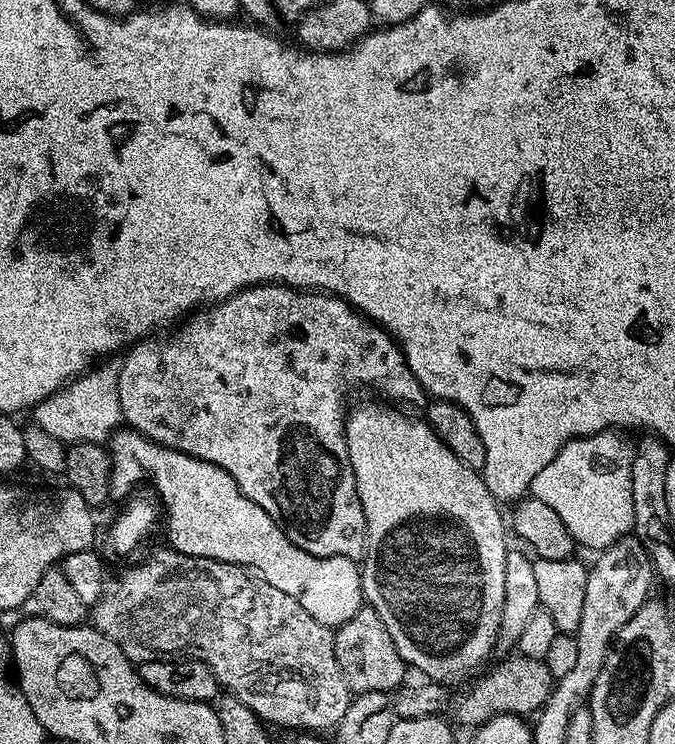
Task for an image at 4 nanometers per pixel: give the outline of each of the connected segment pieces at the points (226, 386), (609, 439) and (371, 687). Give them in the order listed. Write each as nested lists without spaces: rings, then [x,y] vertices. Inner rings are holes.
[[[255,284],[253,288],[244,288],[224,300],[217,300],[215,304],[209,304],[191,313],[176,330],[176,336],[170,337],[169,340],[144,338],[131,345],[123,353],[124,361],[119,361],[118,364],[120,369],[118,402],[123,423],[133,432],[141,432],[147,440],[153,440],[162,446],[184,452],[199,460],[217,464],[219,468],[226,470],[226,474],[230,474],[230,478],[234,478],[238,490],[242,490],[242,494],[246,498],[250,498],[250,502],[258,502],[258,506],[262,506],[262,510],[266,510],[266,514],[270,514],[270,518],[274,518],[276,525],[286,534],[286,538],[290,538],[290,542],[294,542],[294,546],[315,556],[345,556],[359,561],[363,557],[366,542],[366,518],[362,510],[362,502],[358,498],[354,470],[350,466],[350,458],[346,450],[344,395],[347,394],[348,387],[355,380],[371,378],[372,372],[368,368],[372,368],[376,364],[376,352],[372,348],[380,348],[380,364],[382,367],[388,368],[389,374],[392,375],[392,392],[394,395],[400,396],[401,402],[399,401],[399,403],[401,405],[420,403],[423,405],[425,403],[424,387],[408,369],[404,351],[396,343],[396,339],[383,328],[365,319],[342,297],[315,290],[289,288],[286,284]]]
[[[609,430],[568,440],[532,479],[531,495],[546,502],[546,506],[562,518],[562,526],[570,530],[577,545],[603,550],[633,531],[630,470],[634,466],[636,445],[624,436],[627,435],[623,431]]]
[[[362,606],[350,622],[341,624],[334,632],[334,654],[338,658],[338,666],[342,670],[342,678],[346,682],[349,693],[386,692],[405,683],[406,665],[398,654],[386,626],[382,626],[382,618],[370,607]]]

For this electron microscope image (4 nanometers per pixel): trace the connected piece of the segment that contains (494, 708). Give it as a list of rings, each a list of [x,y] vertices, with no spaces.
[[[519,654],[503,657],[492,670],[487,669],[484,675],[454,706],[453,721],[459,726],[477,728],[489,718],[501,715],[519,715],[539,711],[554,687],[554,677],[550,674],[543,660],[530,659]]]

